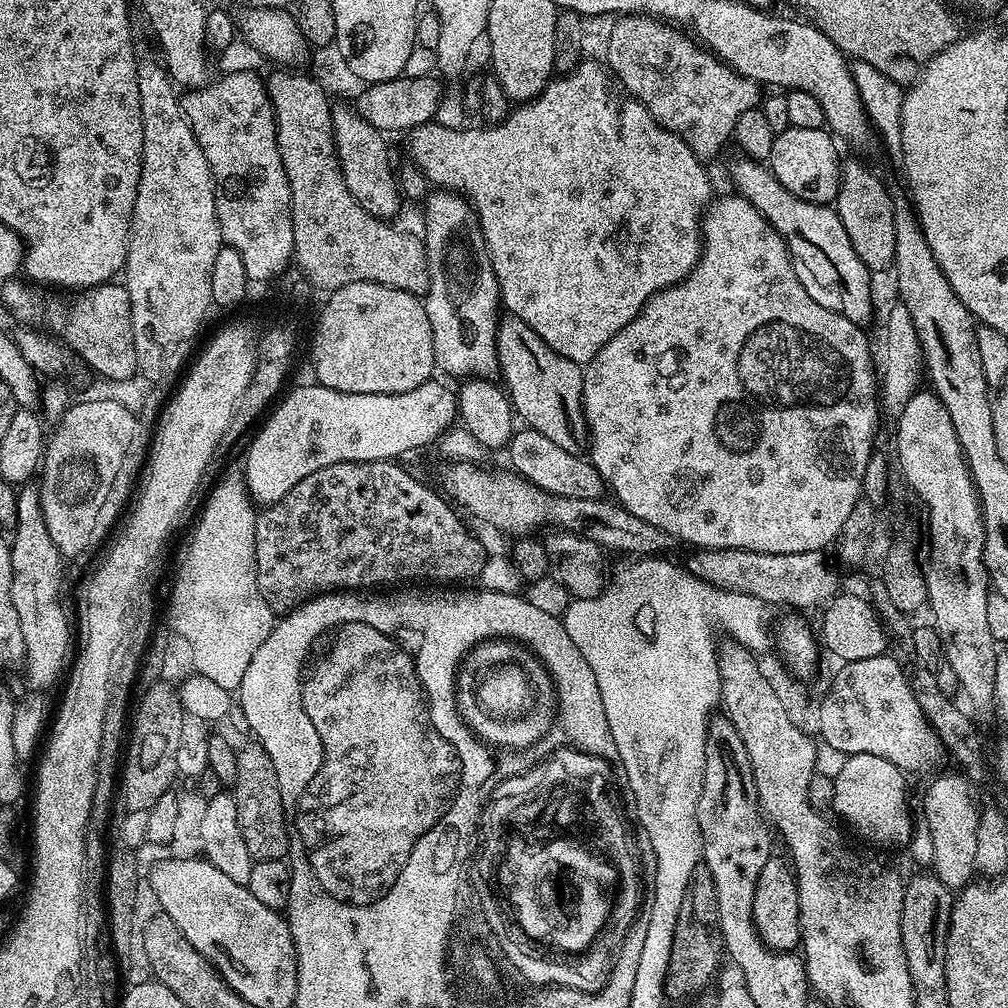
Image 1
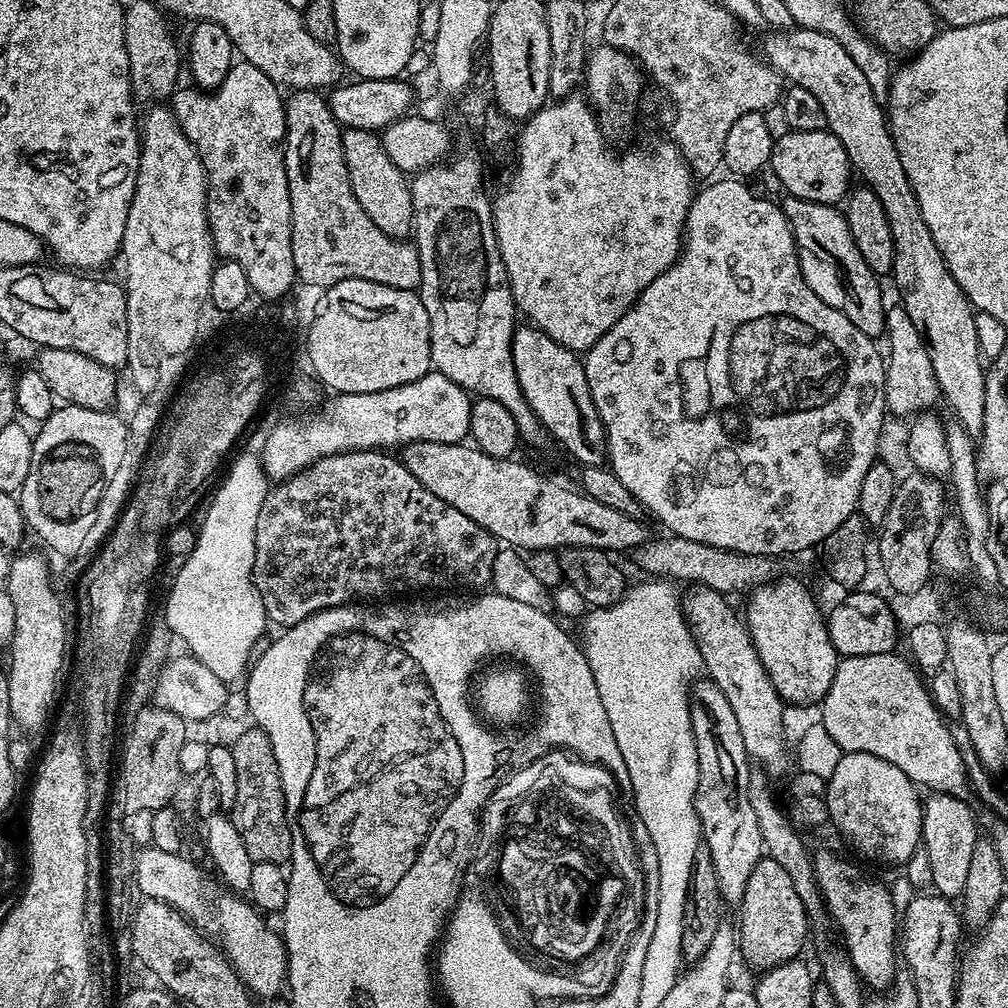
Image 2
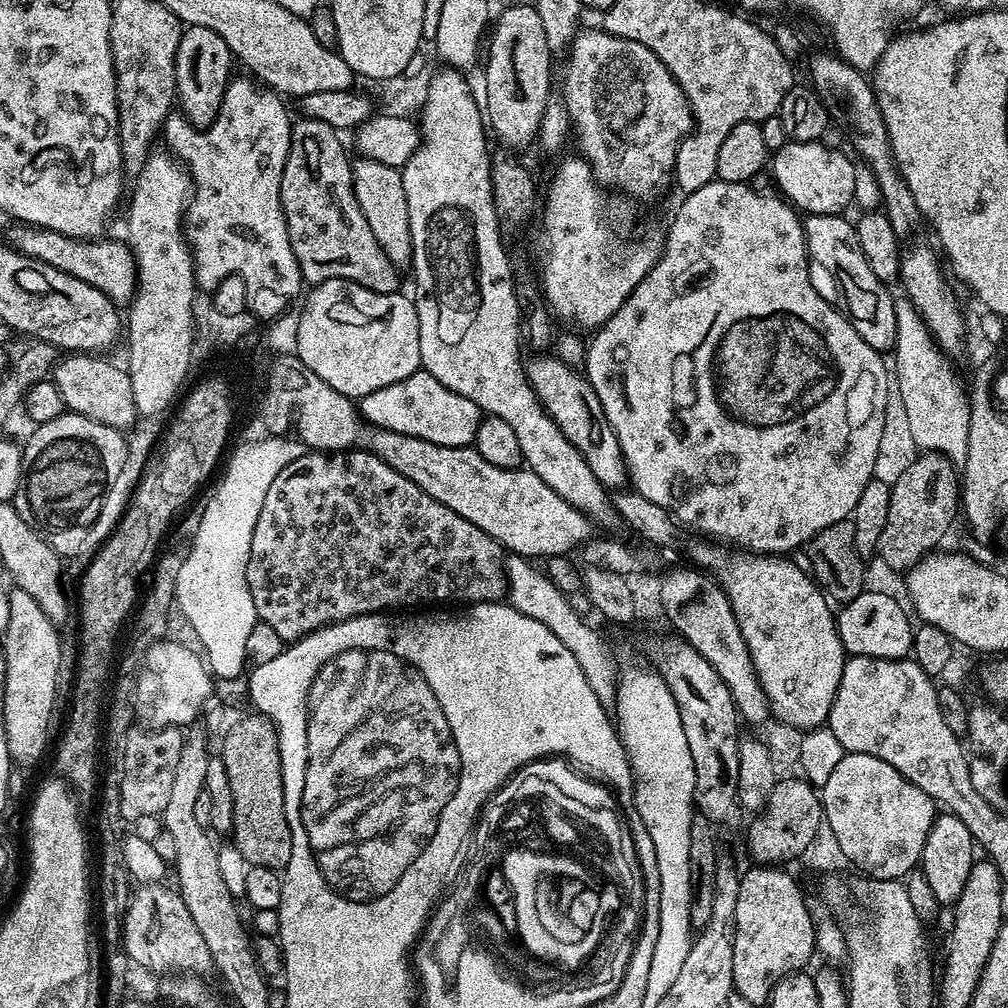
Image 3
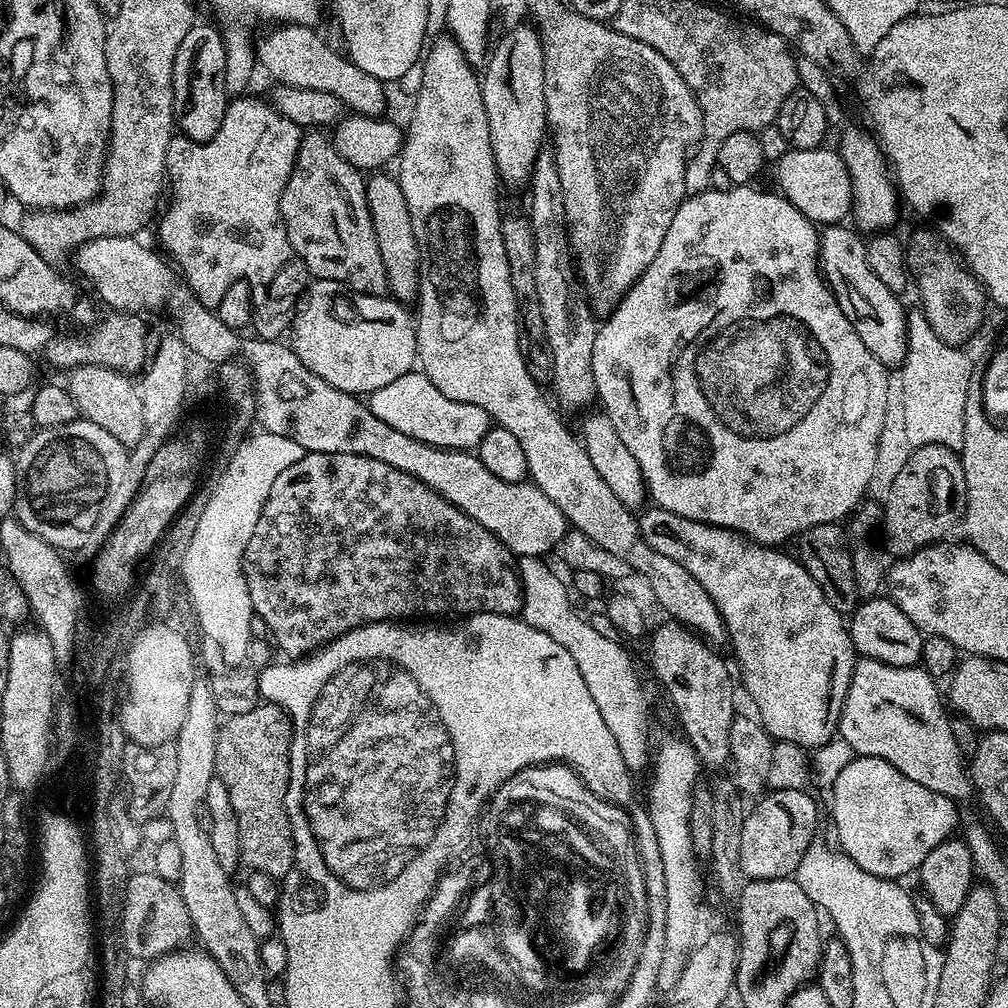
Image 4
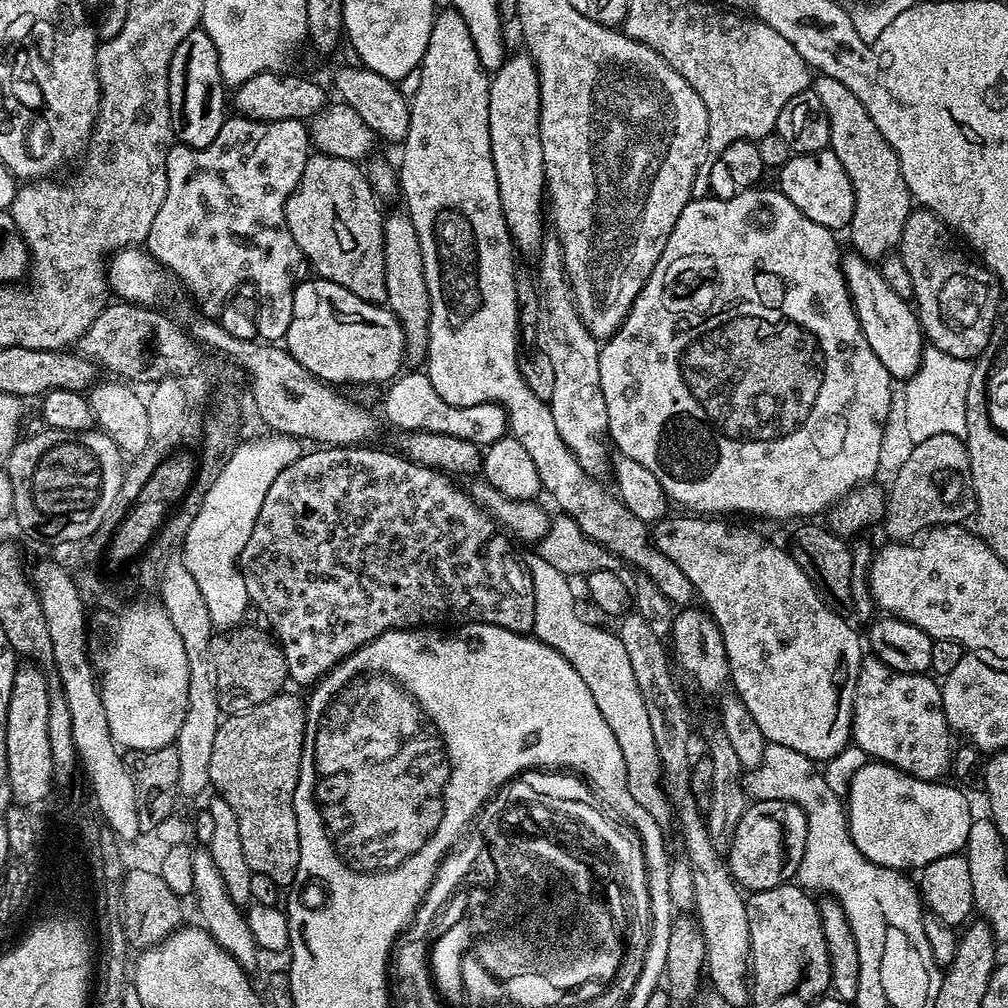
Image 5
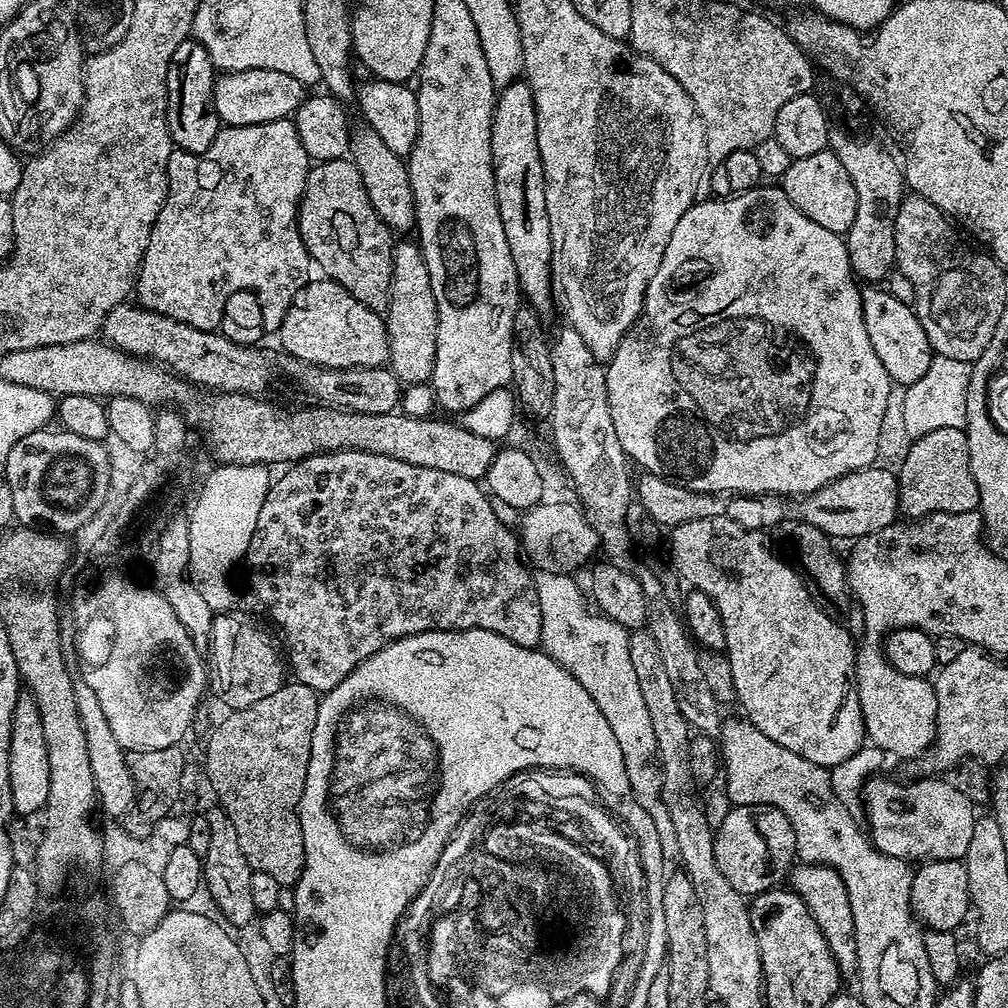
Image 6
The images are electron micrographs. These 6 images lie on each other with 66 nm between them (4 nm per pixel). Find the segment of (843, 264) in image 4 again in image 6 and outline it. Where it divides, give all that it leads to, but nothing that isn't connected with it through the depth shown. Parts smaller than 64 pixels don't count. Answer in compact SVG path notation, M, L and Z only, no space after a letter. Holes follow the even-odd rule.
M868 286L860 293L862 298L862 318L866 318L866 334L870 334L870 343L874 346L874 354L878 354L882 366L886 366L886 374L893 384L909 386L918 382L928 369L934 357L930 342L926 338L926 330L922 330L922 322L916 317L913 305L898 302L894 294L888 292L884 286Z

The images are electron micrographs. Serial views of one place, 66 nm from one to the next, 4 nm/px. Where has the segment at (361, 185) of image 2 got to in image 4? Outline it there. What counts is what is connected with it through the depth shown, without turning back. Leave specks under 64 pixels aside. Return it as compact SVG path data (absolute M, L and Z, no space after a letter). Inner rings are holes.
M380 170L367 177L364 185L368 213L372 216L374 234L378 238L378 251L382 254L382 262L386 266L389 293L401 302L415 301L420 295L420 247L418 238L414 238L414 222L410 222L410 206L406 206L406 194L402 194L402 186L395 175L387 176L387 171Z

